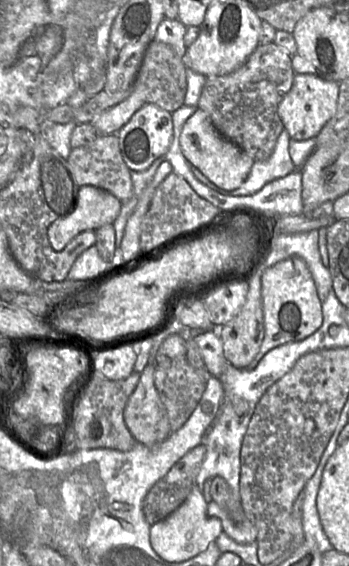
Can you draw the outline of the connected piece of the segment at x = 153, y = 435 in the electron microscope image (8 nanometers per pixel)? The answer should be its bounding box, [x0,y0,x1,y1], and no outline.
[123,363,171,447]

